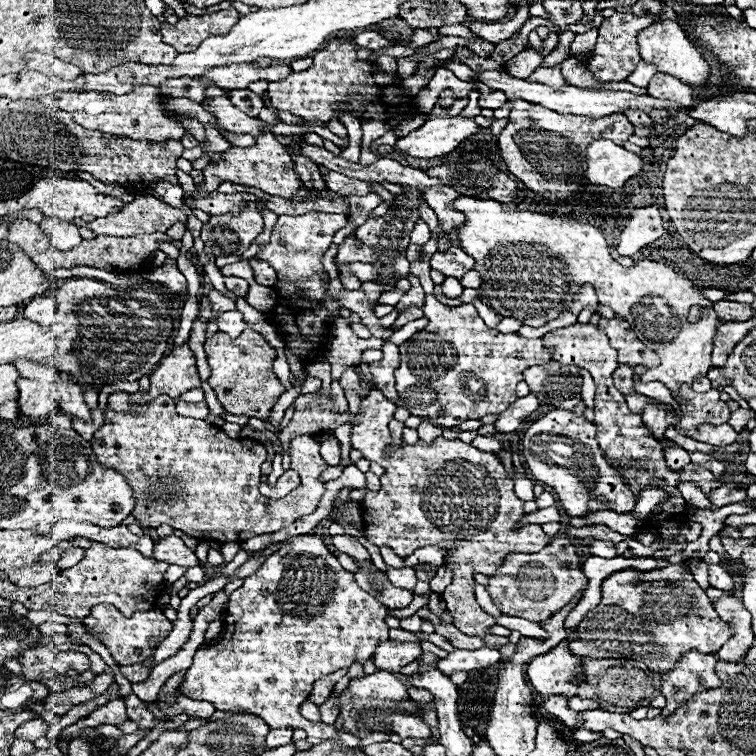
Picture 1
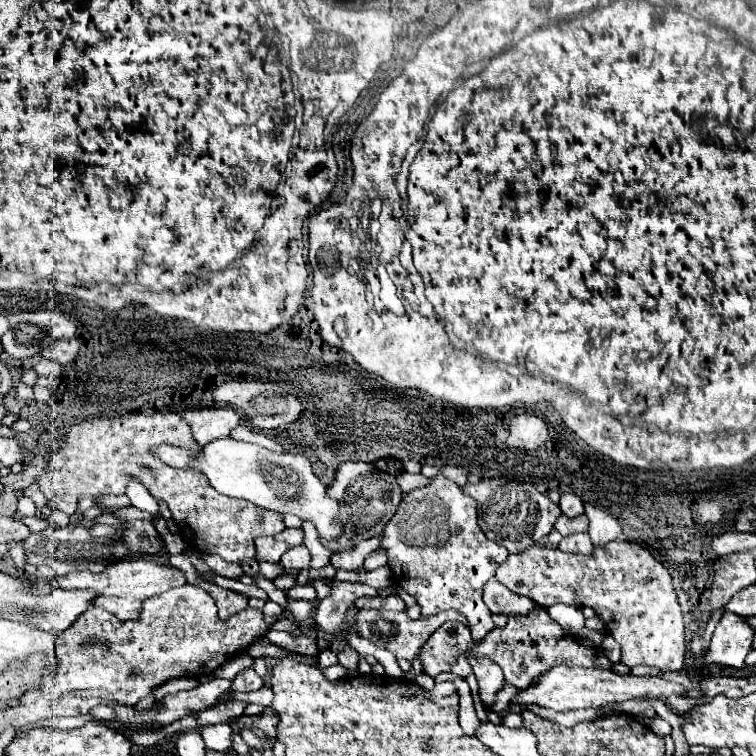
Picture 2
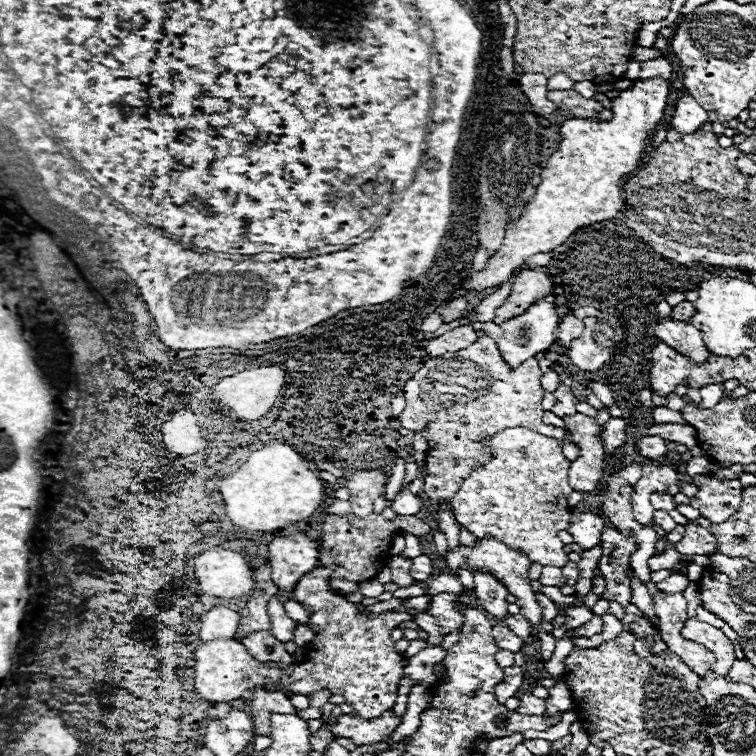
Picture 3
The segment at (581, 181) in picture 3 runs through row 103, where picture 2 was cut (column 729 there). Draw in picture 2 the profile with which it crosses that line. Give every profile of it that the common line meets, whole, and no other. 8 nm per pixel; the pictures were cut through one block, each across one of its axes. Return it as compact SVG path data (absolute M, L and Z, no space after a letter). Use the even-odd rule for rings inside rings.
M730 612L724 614L712 634L712 644L704 656L704 662L742 668L752 644L752 636L754 628L750 628L742 616Z

